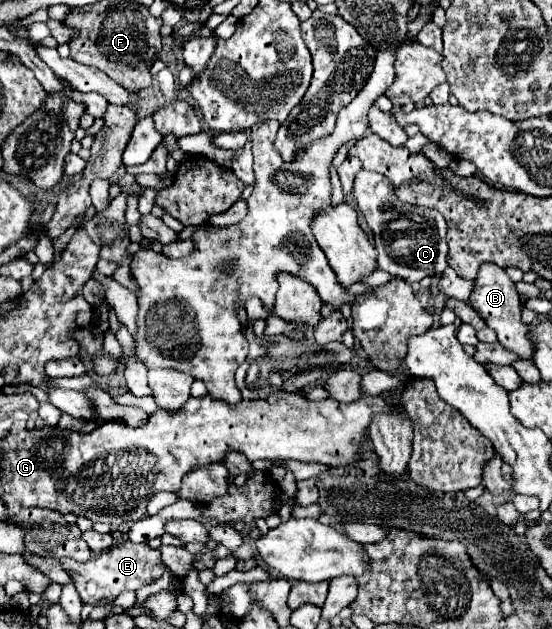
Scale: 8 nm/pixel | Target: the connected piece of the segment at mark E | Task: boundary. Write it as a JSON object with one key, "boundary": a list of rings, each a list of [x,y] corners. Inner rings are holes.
{"boundary":[[[132,541],[116,543],[114,547],[110,547],[104,553],[94,555],[86,563],[78,563],[78,561],[72,561],[72,559],[58,559],[58,563],[72,577],[80,597],[84,597],[84,603],[92,603],[92,605],[112,603],[124,589],[138,591],[144,585],[157,581],[168,570],[168,567],[160,559],[158,549],[150,549],[146,543],[136,545]]]}

